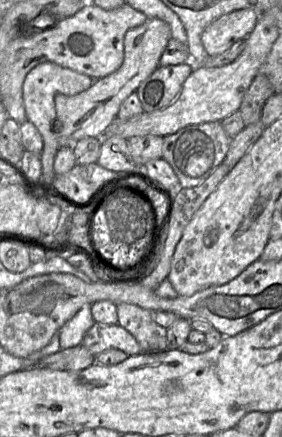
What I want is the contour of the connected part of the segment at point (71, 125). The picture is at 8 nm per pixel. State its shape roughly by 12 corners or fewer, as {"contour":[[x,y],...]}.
{"contour":[[169,24],[124,36],[124,60],[74,96],[56,94],[59,148],[97,137],[158,67]]}

